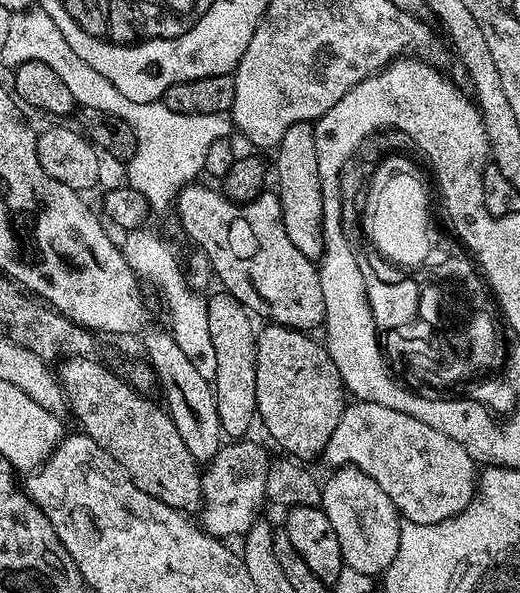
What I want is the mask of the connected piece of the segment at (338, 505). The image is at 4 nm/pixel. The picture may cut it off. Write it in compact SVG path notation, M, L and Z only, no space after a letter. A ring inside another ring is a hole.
M354 465L334 469L330 474L321 486L320 508L336 531L344 565L371 577L382 575L400 546L403 520L396 504L373 478Z

